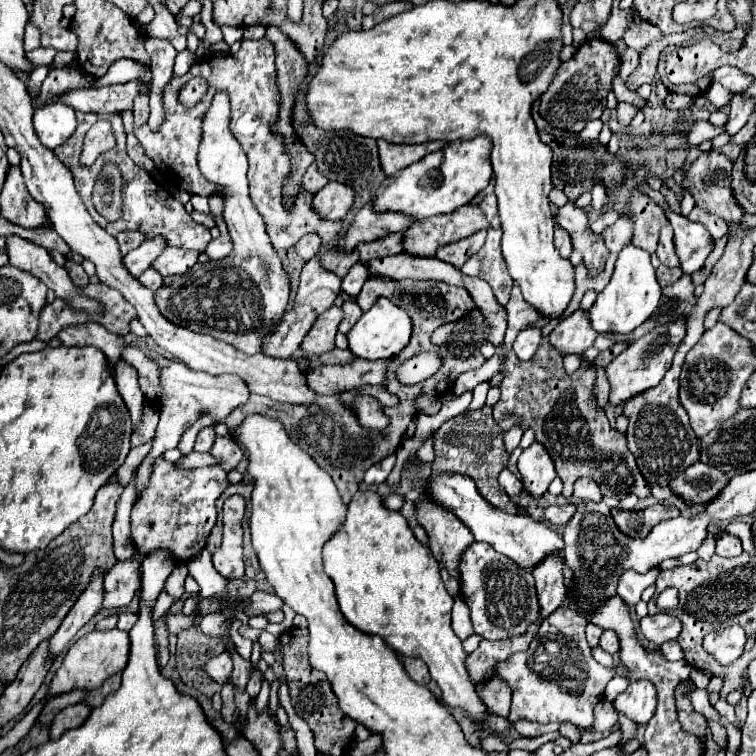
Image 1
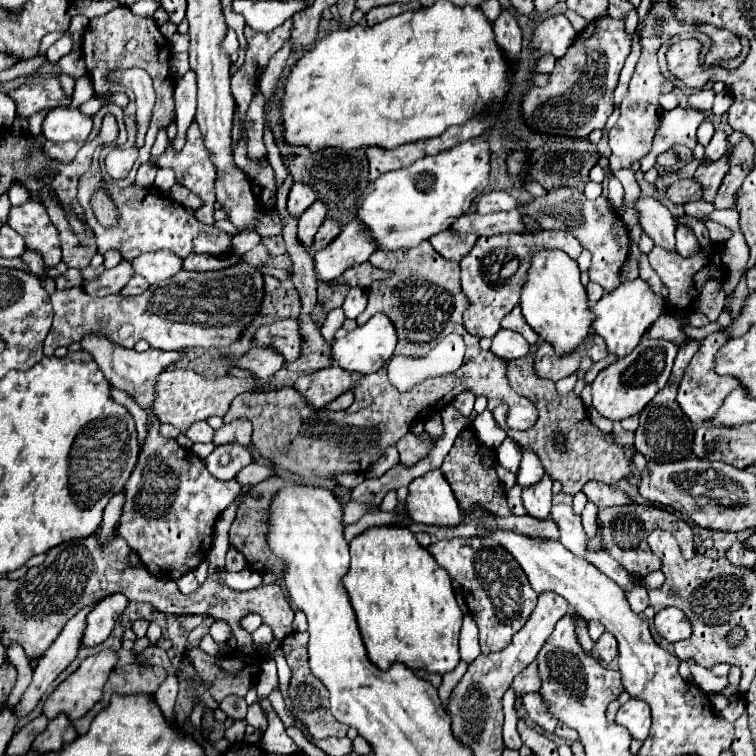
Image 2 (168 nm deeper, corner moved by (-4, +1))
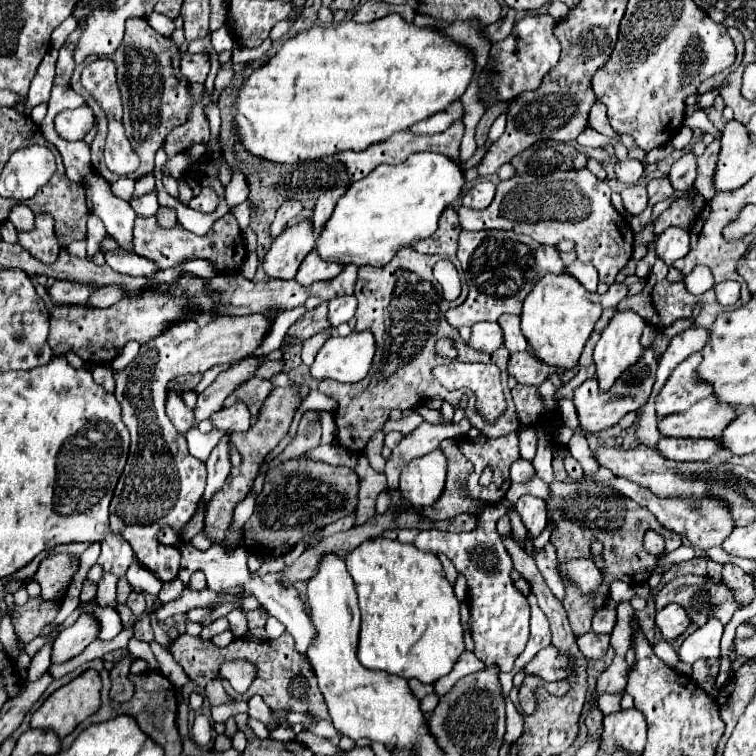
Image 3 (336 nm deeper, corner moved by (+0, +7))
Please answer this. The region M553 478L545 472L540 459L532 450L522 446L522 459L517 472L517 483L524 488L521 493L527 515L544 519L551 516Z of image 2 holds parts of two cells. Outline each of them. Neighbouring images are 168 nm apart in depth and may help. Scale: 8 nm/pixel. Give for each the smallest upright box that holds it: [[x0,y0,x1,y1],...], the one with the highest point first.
[[517,446,544,487],[521,472,553,519]]

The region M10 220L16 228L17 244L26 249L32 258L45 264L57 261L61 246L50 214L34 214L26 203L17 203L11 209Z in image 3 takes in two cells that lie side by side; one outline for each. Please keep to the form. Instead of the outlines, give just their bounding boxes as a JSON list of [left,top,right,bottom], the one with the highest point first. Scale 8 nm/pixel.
[[10,203,35,233],[17,214,61,264]]

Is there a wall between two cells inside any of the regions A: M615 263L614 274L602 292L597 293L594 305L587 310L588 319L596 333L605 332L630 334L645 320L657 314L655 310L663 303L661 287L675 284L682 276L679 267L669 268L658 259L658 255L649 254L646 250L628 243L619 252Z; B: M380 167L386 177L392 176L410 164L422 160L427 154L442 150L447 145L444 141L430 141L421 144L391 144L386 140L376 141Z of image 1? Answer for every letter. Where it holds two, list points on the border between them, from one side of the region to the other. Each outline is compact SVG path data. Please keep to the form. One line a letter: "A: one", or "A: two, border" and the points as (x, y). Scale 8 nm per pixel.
A: two, border (651, 255), (650, 260), (655, 278), (661, 286)
B: one

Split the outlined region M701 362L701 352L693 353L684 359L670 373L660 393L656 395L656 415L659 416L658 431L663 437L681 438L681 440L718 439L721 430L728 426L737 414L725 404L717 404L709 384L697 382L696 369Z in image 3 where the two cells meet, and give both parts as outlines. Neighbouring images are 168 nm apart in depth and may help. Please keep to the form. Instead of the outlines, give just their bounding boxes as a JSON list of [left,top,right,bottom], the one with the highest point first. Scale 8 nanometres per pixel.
[[656,352,712,418],[658,394,737,440]]

